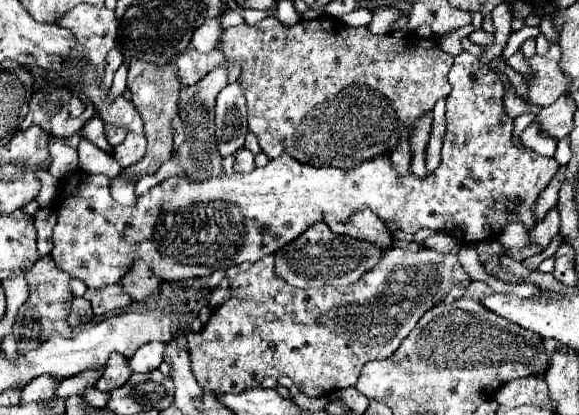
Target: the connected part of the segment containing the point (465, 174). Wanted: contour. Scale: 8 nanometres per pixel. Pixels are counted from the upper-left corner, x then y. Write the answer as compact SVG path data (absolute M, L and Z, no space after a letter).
M461 50L461 54L455 56L447 78L453 90L447 96L447 132L443 138L441 164L425 178L409 174L409 178L399 180L389 156L377 156L351 170L339 170L333 166L313 168L289 158L289 154L281 154L265 166L255 166L255 170L247 174L221 174L201 182L171 176L153 186L147 194L137 196L135 206L123 206L111 198L109 176L77 174L63 182L63 194L55 206L57 224L53 228L51 258L57 268L79 278L87 288L105 288L117 284L121 274L125 274L135 260L145 260L151 270L167 282L211 276L215 270L227 270L243 262L257 262L303 234L317 220L323 220L323 214L347 220L359 206L371 208L381 220L397 220L403 232L415 234L421 228L433 228L439 232L447 230L447 234L455 234L461 244L495 238L509 222L533 224L535 200L559 170L557 160L513 144L513 120L505 114L501 104L505 90L499 76L489 70L489 64L481 62L475 54Z

